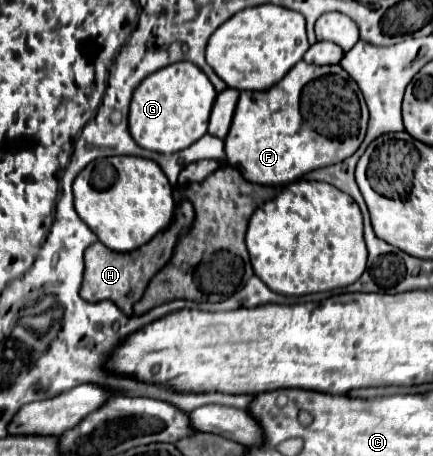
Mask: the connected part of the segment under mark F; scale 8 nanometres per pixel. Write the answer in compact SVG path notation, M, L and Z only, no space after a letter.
M299 61L279 83L275 83L275 87L267 91L241 91L233 123L223 139L227 163L235 167L249 183L286 185L313 169L341 163L343 159L351 157L365 137L367 119L369 113L361 91L341 65L317 67Z

